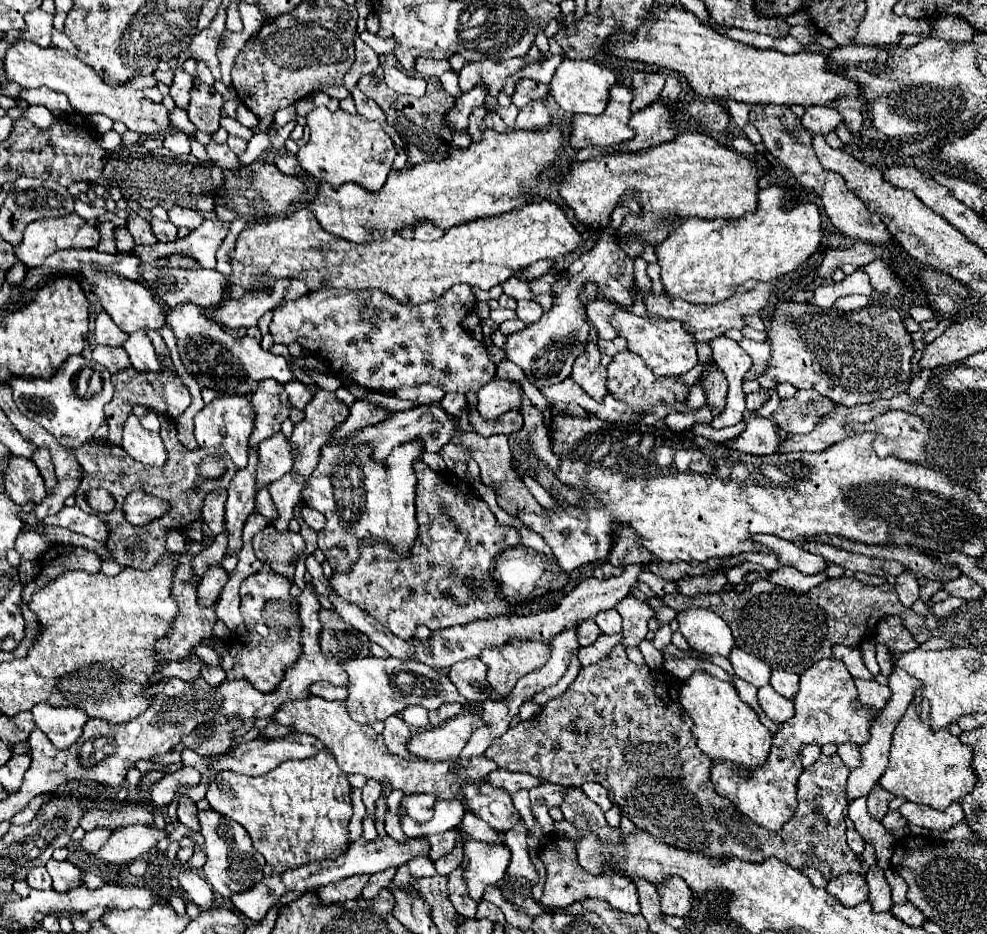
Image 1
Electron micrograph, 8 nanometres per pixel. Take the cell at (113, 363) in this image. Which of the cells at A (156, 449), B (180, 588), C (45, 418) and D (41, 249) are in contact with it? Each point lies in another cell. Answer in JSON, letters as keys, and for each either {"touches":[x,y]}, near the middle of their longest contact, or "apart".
{"A":"apart","B":"apart","C":{"touches":[100,364]},"D":"apart"}

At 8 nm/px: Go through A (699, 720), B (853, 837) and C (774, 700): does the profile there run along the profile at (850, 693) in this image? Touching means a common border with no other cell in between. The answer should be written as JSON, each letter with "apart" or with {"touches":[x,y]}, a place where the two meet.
{"A":{"touches":[753,770]},"B":"apart","C":{"touches":[792,715]}}

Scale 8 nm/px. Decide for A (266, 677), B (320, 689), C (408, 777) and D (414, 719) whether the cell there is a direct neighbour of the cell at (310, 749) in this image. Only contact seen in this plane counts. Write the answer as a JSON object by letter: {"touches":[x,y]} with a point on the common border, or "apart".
{"A":"apart","B":"apart","C":{"touches":[312,736]},"D":"apart"}

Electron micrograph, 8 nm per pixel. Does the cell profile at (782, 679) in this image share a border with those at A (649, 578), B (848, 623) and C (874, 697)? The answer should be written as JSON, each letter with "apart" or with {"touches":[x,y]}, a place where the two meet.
{"A":"apart","B":{"touches":[785,670]},"C":"apart"}

